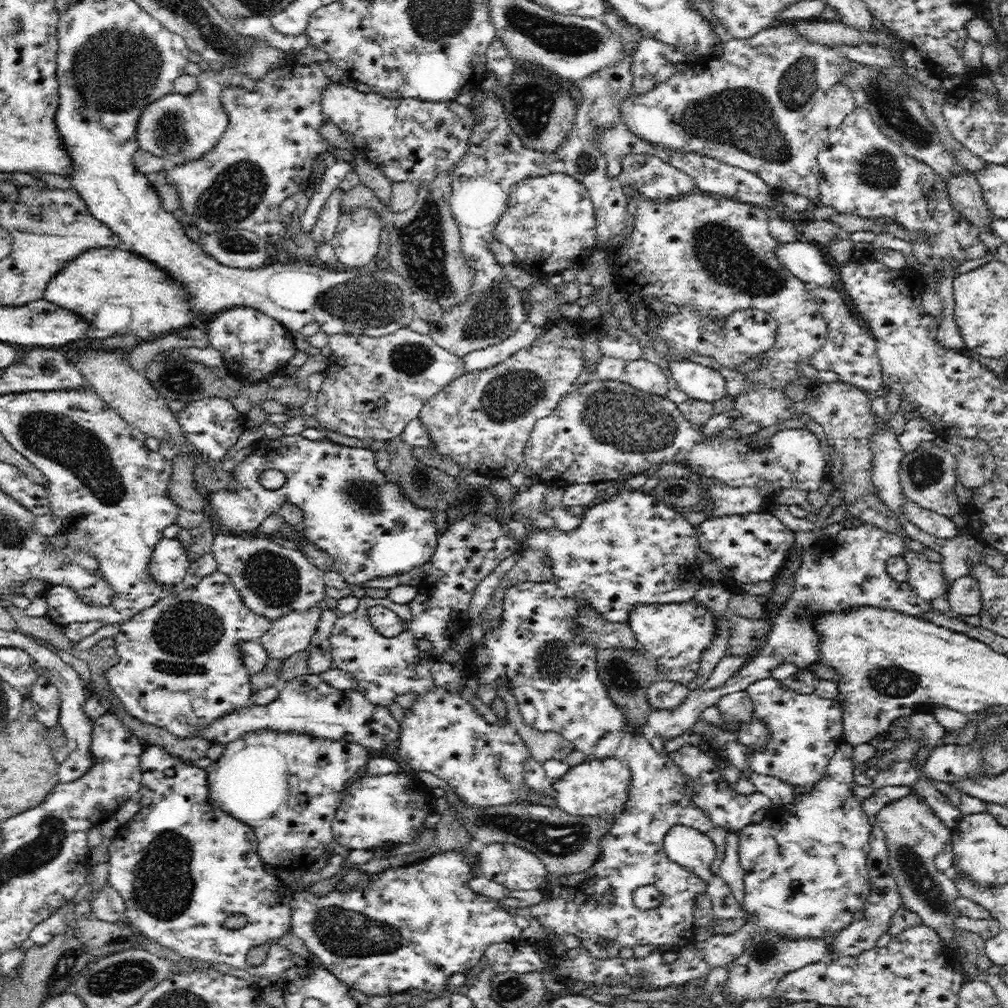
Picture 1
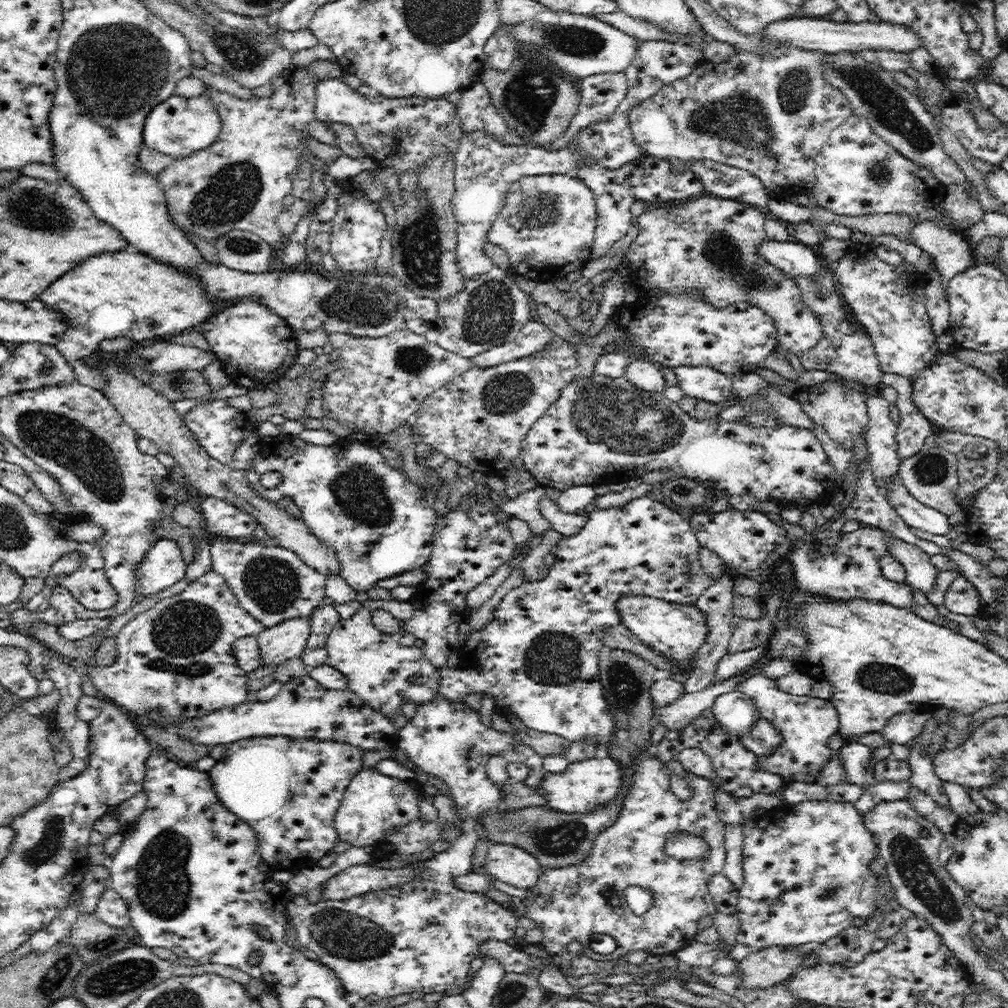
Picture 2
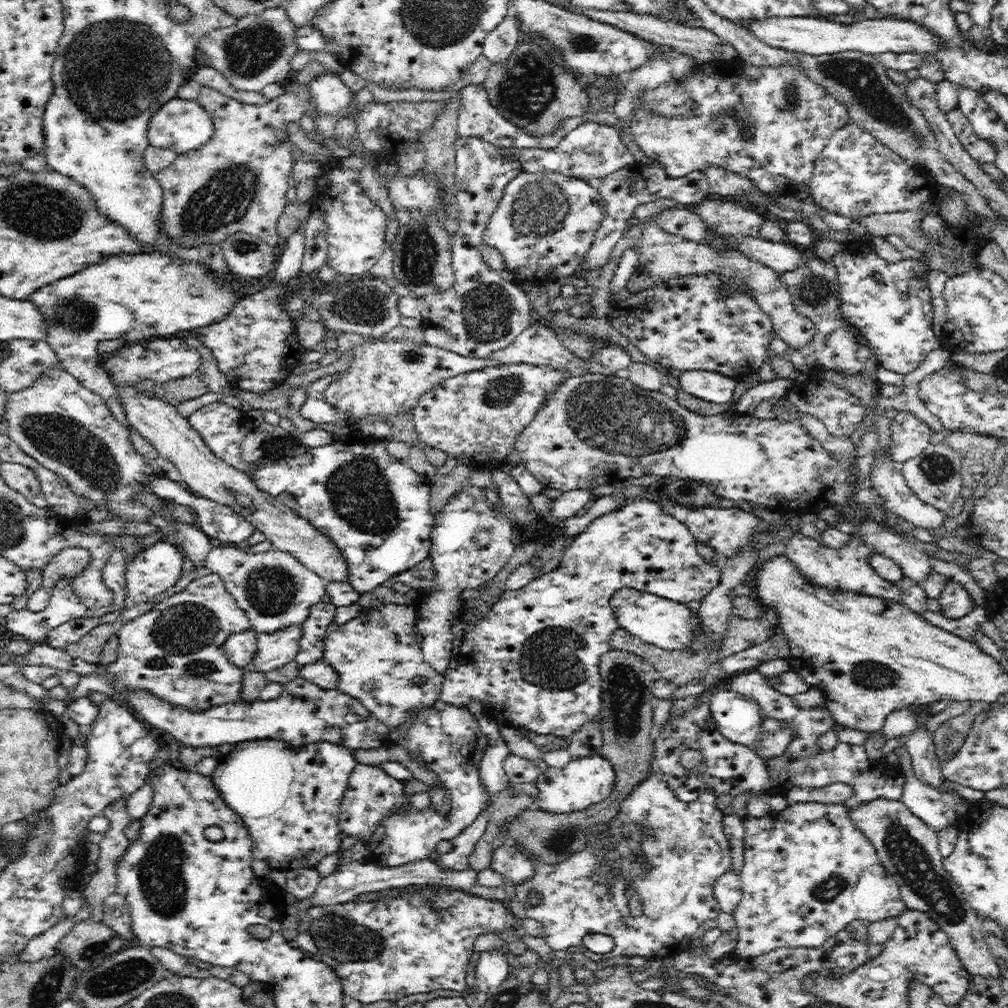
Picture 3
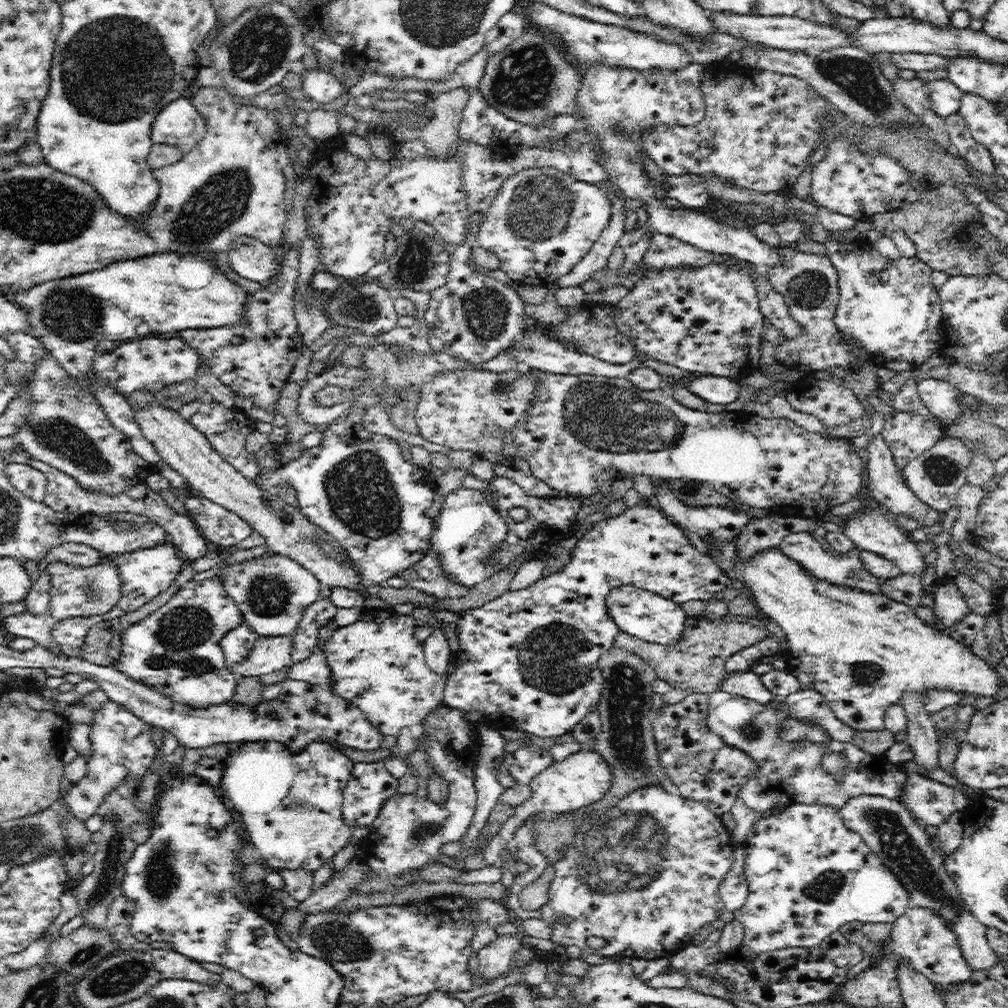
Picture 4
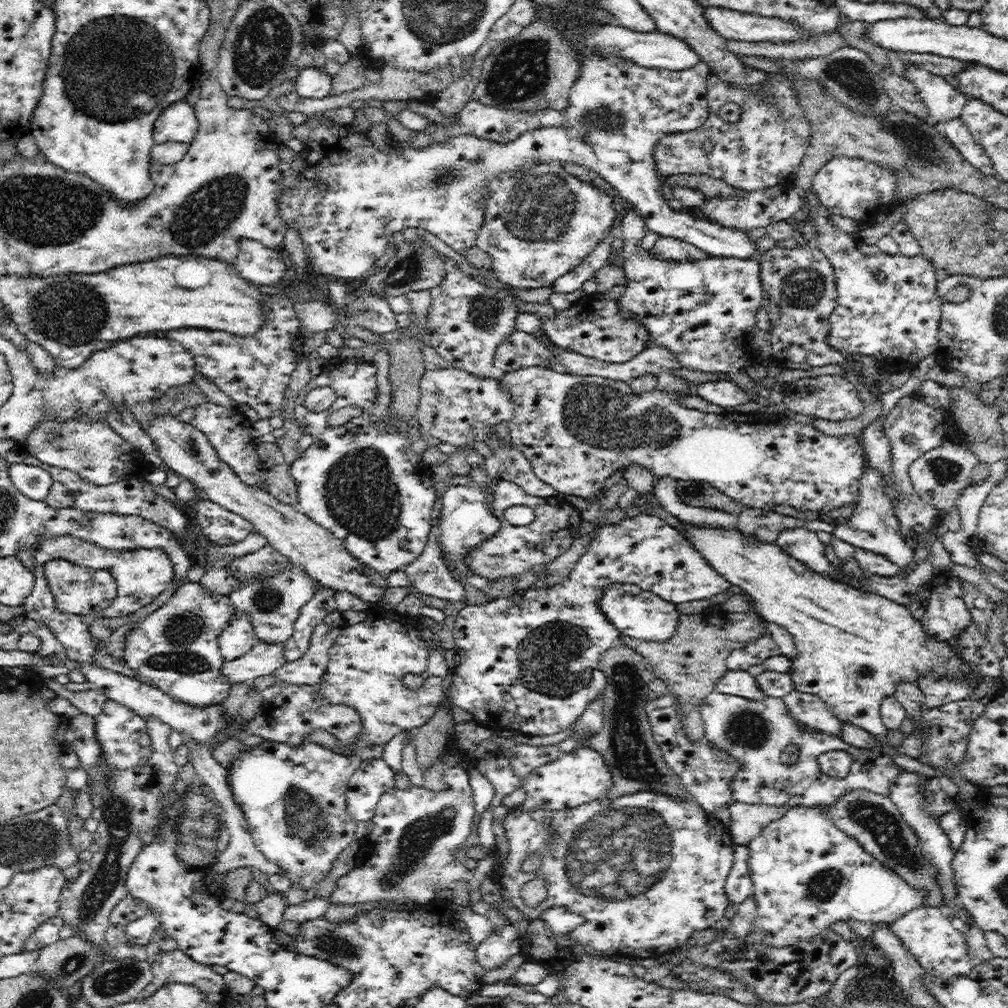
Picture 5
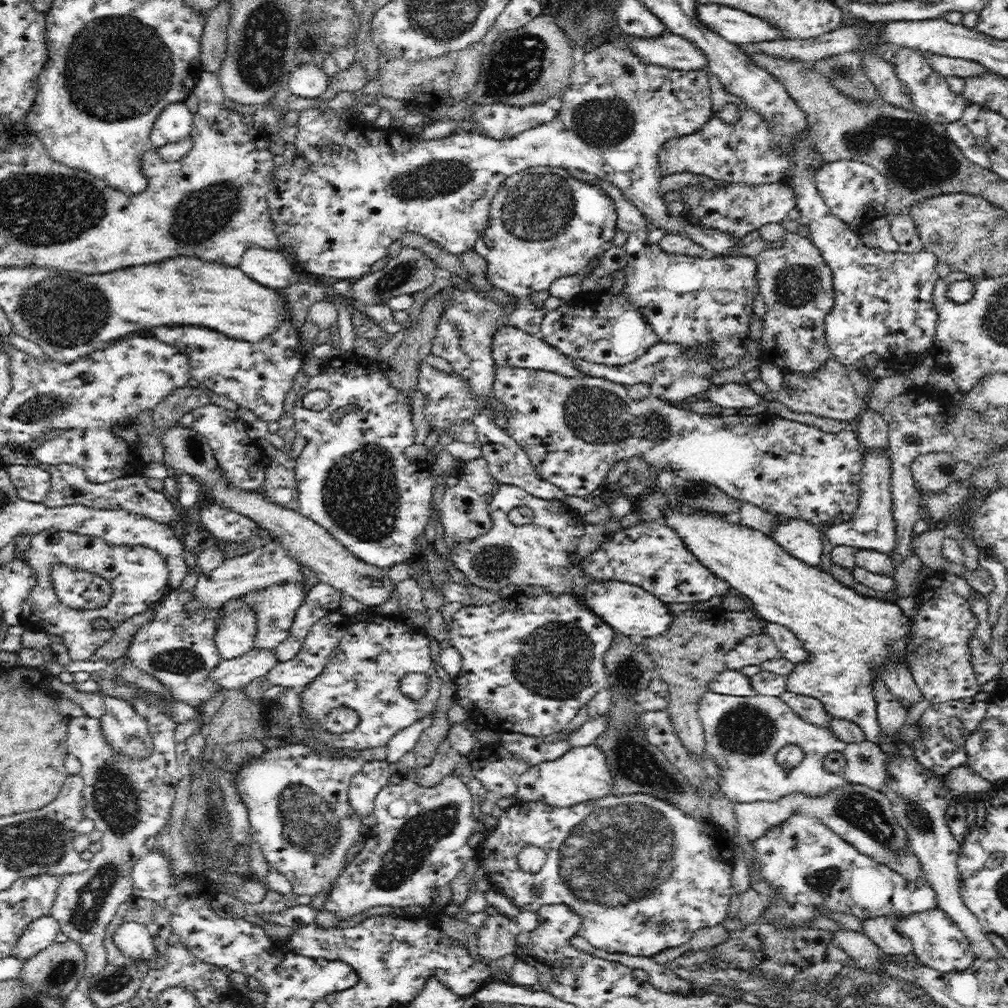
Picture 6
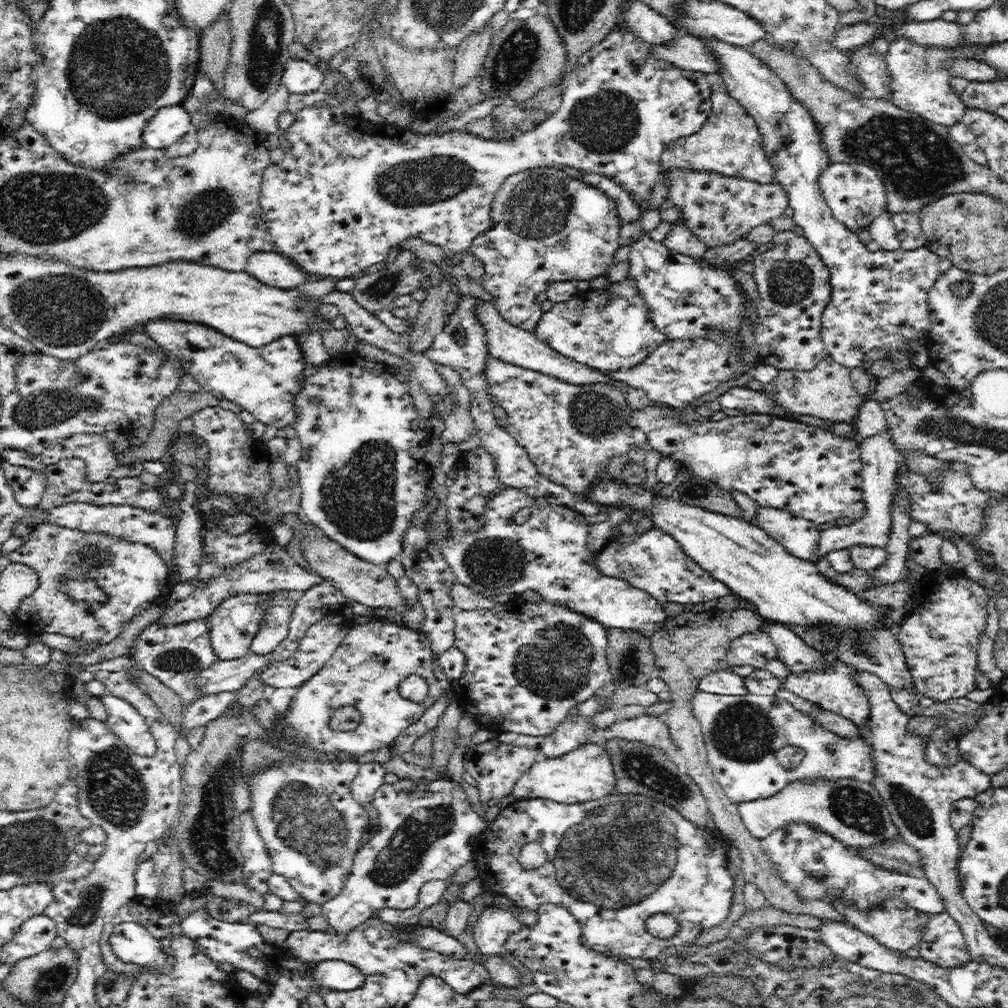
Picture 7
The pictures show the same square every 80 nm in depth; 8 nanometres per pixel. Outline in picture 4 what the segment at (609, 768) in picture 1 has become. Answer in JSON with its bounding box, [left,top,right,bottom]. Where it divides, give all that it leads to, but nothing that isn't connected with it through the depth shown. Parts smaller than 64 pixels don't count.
[484,748,613,867]

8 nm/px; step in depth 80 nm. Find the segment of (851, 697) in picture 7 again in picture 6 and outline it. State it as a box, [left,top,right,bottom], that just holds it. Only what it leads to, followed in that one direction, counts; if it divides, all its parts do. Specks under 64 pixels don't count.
[662,505,911,750]

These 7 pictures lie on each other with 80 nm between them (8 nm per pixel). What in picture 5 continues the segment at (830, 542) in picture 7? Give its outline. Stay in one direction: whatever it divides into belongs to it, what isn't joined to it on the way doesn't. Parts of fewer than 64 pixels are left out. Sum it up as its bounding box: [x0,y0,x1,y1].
[831,461,914,569]

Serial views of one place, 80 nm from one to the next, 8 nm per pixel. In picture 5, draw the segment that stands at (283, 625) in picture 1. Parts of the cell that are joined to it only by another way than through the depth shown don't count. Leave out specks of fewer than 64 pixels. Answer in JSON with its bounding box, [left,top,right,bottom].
[221,641,286,685]

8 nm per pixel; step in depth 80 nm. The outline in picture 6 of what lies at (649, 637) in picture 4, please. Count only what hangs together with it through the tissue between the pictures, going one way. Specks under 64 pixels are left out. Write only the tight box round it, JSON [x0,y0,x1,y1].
[447,484,673,639]

